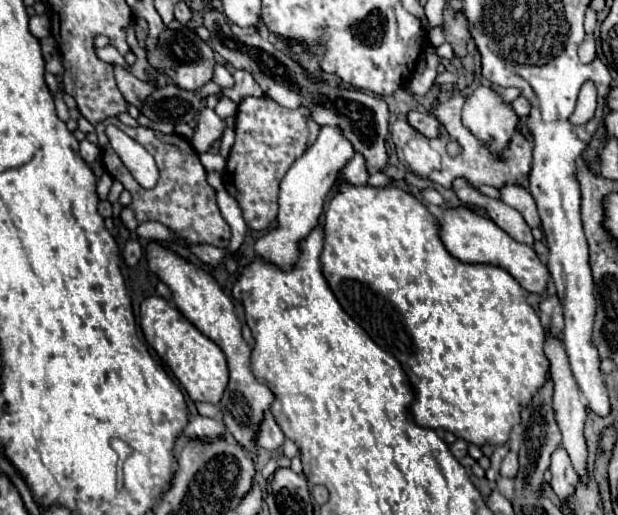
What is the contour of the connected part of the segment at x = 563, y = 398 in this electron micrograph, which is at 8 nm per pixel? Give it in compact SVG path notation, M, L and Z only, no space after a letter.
M547 339L545 341L545 355L551 363L551 379L555 383L555 395L553 395L553 407L555 407L555 415L557 415L557 423L559 423L559 429L563 433L563 447L567 449L571 461L573 461L573 467L575 471L579 473L581 479L587 479L587 473L585 473L585 457L587 457L587 445L585 445L585 439L583 439L583 423L585 423L585 401L583 401L583 395L581 395L581 389L571 373L571 367L569 367L569 361L567 361L567 355L565 355L565 349L563 349L563 343L559 339Z

